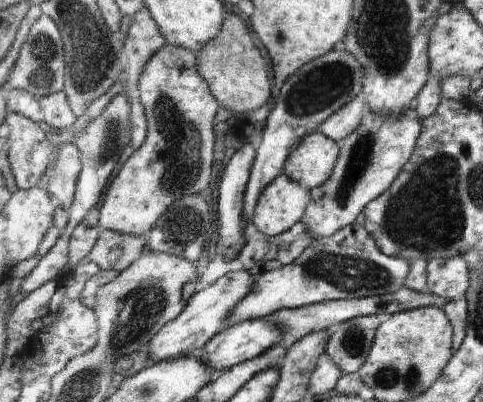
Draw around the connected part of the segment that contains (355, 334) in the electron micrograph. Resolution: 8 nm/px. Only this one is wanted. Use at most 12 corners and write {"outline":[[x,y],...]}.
{"outline":[[388,314],[339,324],[325,353],[343,374],[357,373]]}

